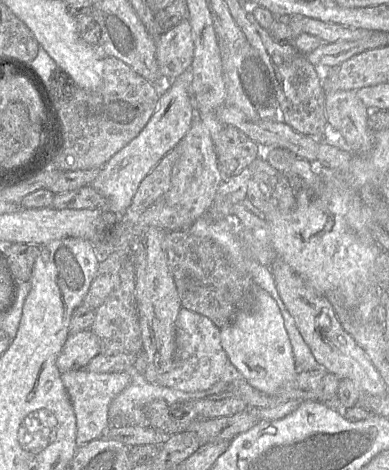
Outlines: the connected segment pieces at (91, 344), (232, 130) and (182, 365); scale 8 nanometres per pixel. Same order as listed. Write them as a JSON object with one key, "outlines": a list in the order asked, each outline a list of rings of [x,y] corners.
{"outlines":[[[[91,329],[70,333],[56,359],[60,373],[84,369],[99,354],[99,341]]],[[[224,125],[215,149],[223,181],[239,174],[261,155],[261,147],[232,125]]],[[[181,308],[175,323],[175,353],[170,369],[157,376],[156,384],[183,392],[202,391],[220,380],[227,355],[222,348],[220,328],[209,318]]]]}

